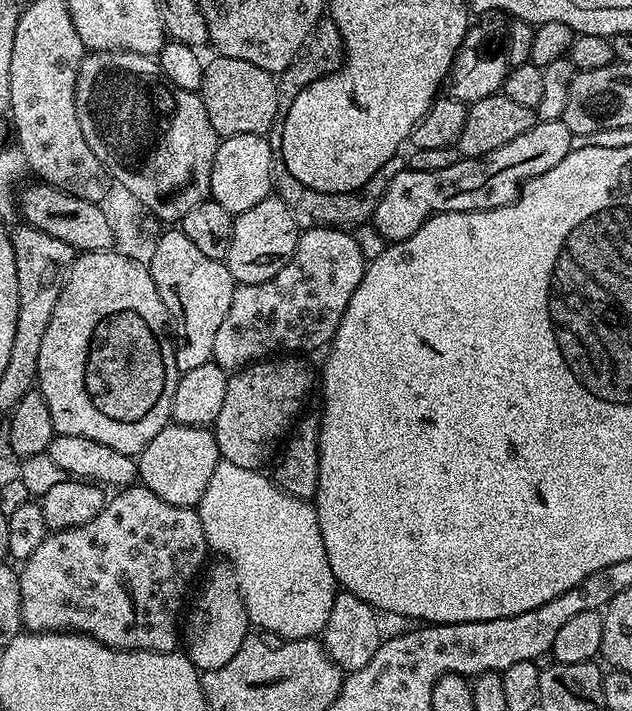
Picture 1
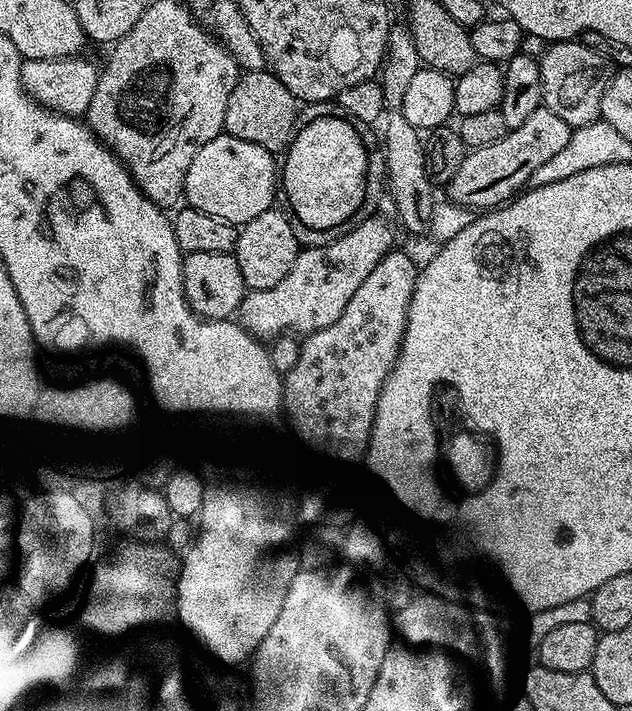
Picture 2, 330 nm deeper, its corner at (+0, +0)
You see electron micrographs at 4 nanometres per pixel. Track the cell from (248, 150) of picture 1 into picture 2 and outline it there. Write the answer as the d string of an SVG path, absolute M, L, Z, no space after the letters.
M227 134L216 136L206 146L194 154L194 162L190 162L190 170L186 170L186 182L182 193L183 199L191 207L200 208L210 214L218 214L230 223L243 226L258 218L266 209L273 207L275 196L278 196L278 164L272 161L273 153L254 142L246 142L242 138L234 138Z

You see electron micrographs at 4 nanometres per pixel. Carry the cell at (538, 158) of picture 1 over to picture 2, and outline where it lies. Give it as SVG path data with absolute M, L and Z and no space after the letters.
M541 106L534 110L534 114L530 114L530 118L526 118L526 122L522 122L522 126L511 129L498 138L498 142L471 149L465 155L462 166L458 166L454 178L447 182L447 199L473 210L499 208L513 199L531 181L534 170L538 170L542 162L554 158L554 154L558 154L558 150L562 150L571 137L572 127L558 118L558 114Z

